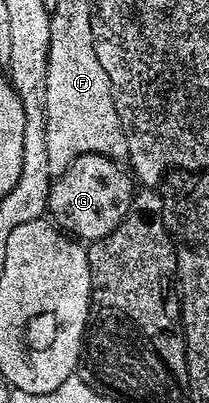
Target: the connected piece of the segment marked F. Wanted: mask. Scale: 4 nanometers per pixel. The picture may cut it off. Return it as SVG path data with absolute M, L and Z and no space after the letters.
M85 36L85 46L87 50L83 52L49 52L47 59L47 77L45 78L47 149L49 150L49 166L55 174L64 172L78 156L109 156L113 160L122 161L127 154L125 134L117 118L109 74L105 74L101 62L97 62L97 50L93 46L93 40L87 40L87 36Z

